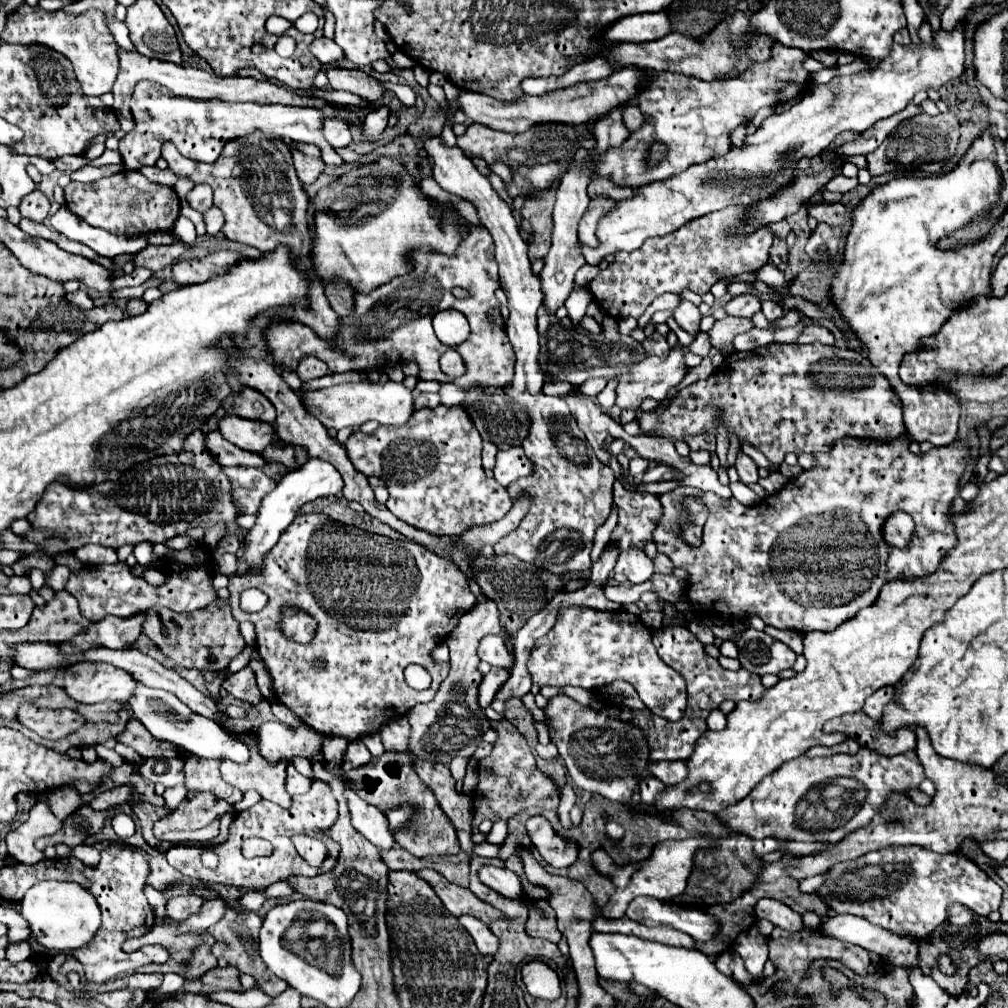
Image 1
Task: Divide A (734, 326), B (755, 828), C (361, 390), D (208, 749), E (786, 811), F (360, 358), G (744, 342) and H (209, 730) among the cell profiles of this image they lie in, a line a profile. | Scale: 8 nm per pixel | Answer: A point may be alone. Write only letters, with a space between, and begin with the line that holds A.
A
B E
C
D H
F
G

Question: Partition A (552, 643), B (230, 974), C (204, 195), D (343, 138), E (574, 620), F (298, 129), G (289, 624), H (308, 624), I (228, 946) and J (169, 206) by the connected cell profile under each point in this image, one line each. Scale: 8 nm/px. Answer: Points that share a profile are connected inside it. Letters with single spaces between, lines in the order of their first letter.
A E
B
C
D
F
G H
I
J

